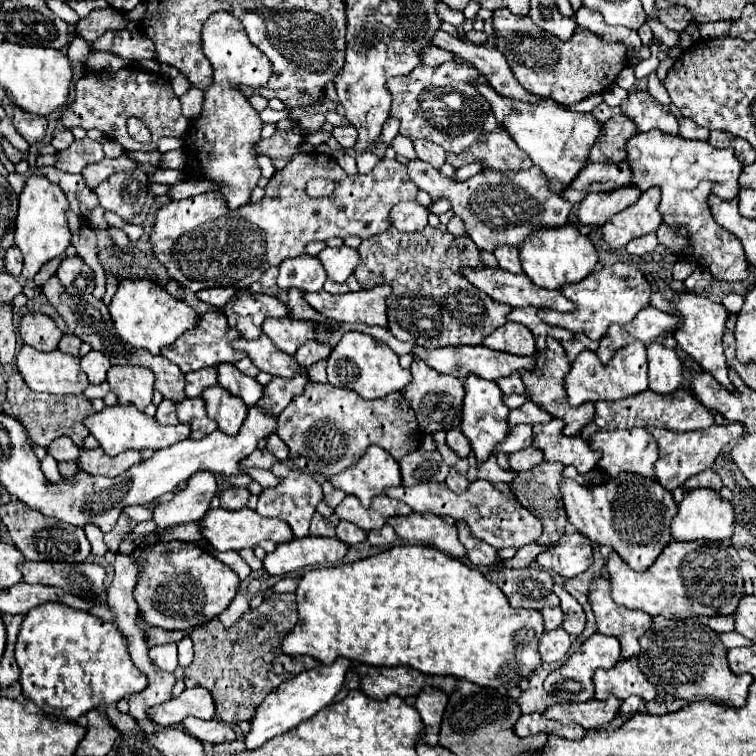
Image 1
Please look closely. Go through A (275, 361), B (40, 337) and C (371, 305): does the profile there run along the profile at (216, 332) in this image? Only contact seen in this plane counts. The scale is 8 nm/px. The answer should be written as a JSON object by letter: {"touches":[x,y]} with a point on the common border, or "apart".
{"A":{"touches":[237,348]},"B":"apart","C":"apart"}

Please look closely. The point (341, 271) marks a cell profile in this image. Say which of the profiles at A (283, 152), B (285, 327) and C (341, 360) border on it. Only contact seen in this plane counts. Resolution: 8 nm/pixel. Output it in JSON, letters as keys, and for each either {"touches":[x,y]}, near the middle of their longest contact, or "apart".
{"A":"apart","B":"apart","C":"apart"}

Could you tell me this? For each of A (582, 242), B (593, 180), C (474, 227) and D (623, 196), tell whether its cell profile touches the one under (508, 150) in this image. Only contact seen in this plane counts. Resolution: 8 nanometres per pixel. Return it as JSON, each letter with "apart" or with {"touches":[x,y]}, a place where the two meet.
{"A":"apart","B":"apart","C":{"touches":[508,169]},"D":"apart"}

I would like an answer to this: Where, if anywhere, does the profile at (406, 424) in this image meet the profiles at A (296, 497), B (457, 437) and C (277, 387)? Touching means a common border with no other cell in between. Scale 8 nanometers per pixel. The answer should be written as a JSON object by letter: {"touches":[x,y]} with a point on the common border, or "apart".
{"A":{"touches":[300,470]},"B":"apart","C":{"touches":[293,398]}}

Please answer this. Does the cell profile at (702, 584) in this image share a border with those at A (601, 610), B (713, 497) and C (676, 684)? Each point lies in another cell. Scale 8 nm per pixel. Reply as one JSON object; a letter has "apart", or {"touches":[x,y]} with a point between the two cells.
{"A":{"touches":[622,605]},"B":{"touches":[700,539]},"C":{"touches":[676,618]}}

